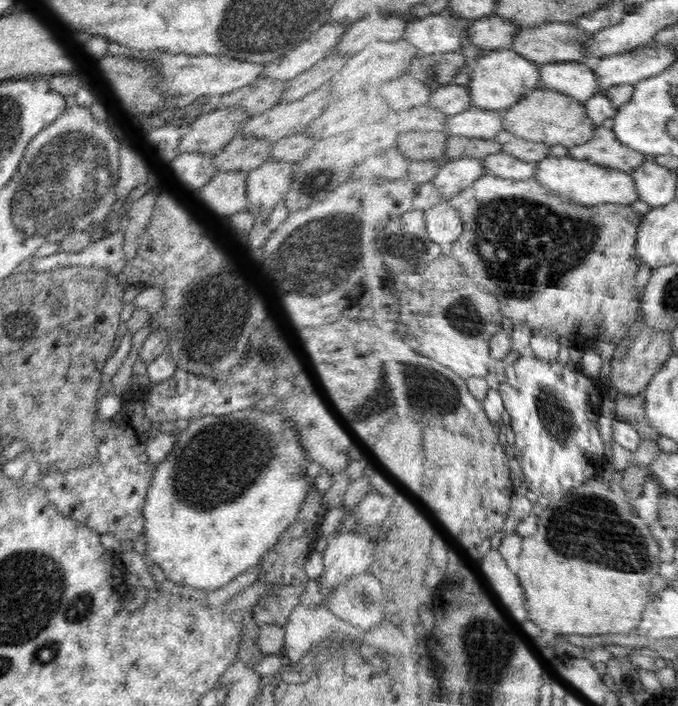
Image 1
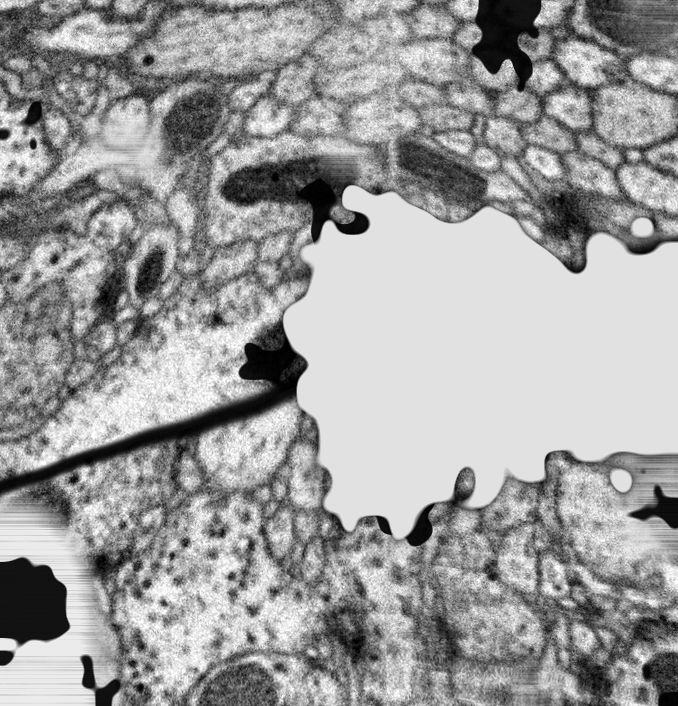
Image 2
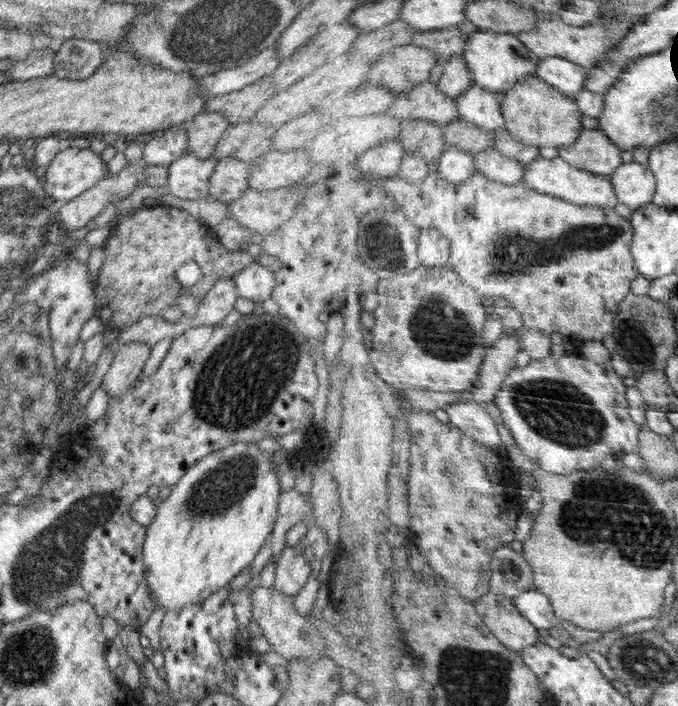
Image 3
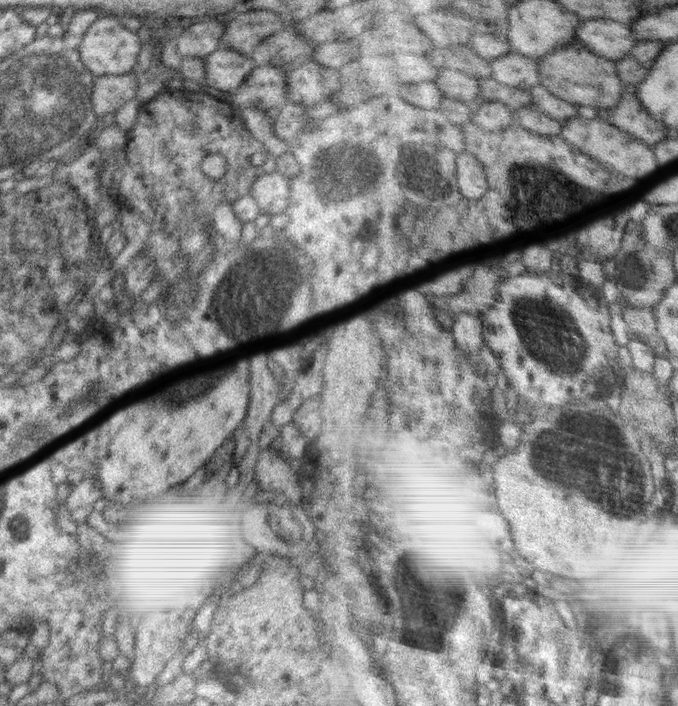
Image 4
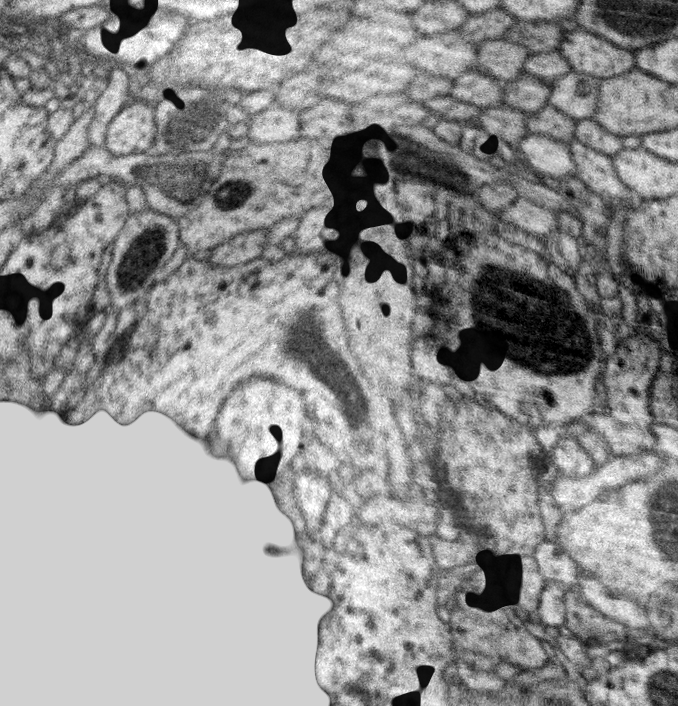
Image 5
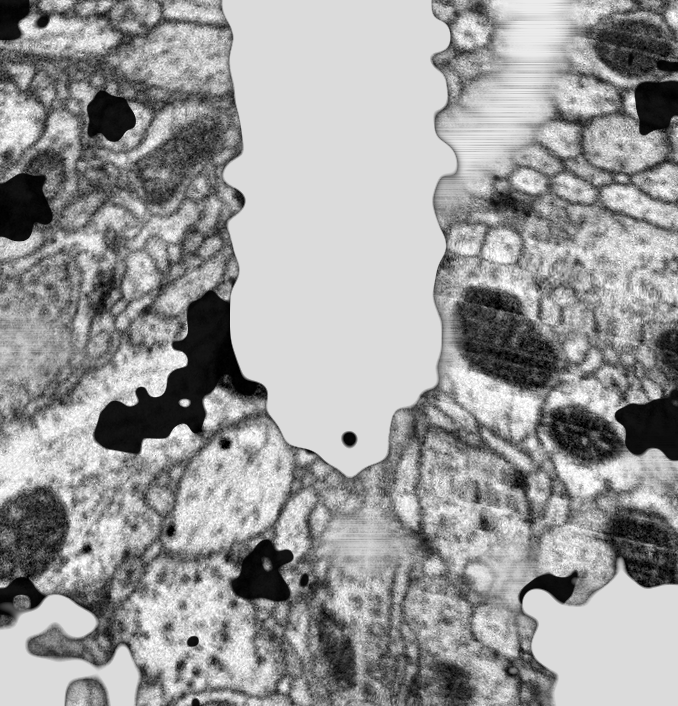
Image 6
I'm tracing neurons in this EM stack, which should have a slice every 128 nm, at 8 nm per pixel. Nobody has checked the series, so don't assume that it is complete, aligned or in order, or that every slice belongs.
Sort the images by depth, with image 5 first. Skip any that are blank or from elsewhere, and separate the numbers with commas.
5, 2, 6, 3, 4, 1

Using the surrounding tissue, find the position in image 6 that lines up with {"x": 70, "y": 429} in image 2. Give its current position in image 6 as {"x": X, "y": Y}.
{"x": 52, "y": 420}

